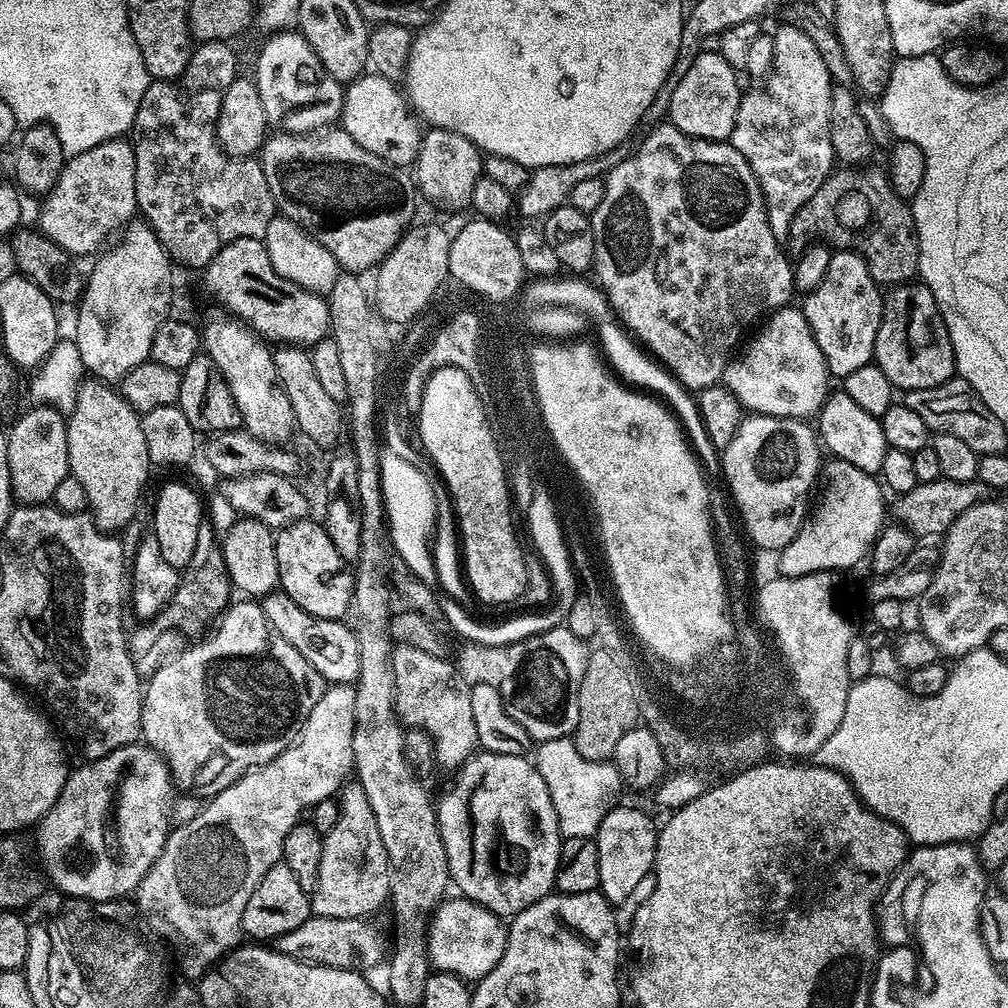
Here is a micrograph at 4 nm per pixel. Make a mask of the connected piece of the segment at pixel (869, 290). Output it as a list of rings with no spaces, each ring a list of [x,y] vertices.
[[[833,251],[826,278],[803,300],[804,317],[833,377],[843,378],[858,370],[858,366],[873,363],[878,326],[884,317],[884,298],[881,285],[872,277],[863,258],[856,252]]]

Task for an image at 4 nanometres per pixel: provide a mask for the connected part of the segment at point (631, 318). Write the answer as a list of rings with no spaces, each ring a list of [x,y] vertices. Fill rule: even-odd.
[[[660,122],[655,127],[656,129],[641,142],[640,149],[633,156],[625,155],[620,163],[613,166],[611,172],[607,173],[604,180],[602,203],[598,205],[598,210],[594,210],[590,214],[592,229],[594,230],[594,250],[596,251],[594,273],[596,272],[597,278],[600,279],[596,280],[607,296],[608,303],[615,313],[615,319],[672,376],[679,380],[684,388],[699,390],[709,388],[711,384],[721,383],[724,368],[733,355],[732,347],[736,343],[738,343],[737,345],[741,343],[740,335],[756,319],[759,321],[761,318],[767,317],[791,301],[788,299],[794,296],[792,287],[793,261],[784,257],[785,249],[782,247],[781,241],[770,230],[770,222],[764,209],[764,195],[760,189],[760,184],[756,181],[756,175],[750,170],[750,166],[741,152],[730,142],[699,140],[693,136],[687,136],[682,130],[674,127],[671,122]]]

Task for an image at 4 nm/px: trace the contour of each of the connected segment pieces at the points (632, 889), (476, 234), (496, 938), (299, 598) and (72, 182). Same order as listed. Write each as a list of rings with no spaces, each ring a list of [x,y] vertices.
[[[613,806],[601,818],[597,827],[595,842],[598,846],[598,891],[607,898],[609,904],[624,904],[640,888],[644,879],[649,879],[656,862],[656,838],[658,824],[655,824],[640,808],[620,808]]]
[[[472,218],[469,224],[462,225],[452,236],[449,266],[452,280],[460,276],[472,288],[478,288],[490,296],[504,297],[515,292],[522,267],[522,254],[518,254],[515,235],[511,231],[508,233],[495,220]]]
[[[467,898],[445,899],[428,921],[428,963],[437,972],[449,972],[465,982],[479,982],[498,966],[508,945],[505,921]]]
[[[305,518],[279,529],[278,555],[280,557],[279,587],[287,592],[290,598],[294,598],[294,602],[302,606],[306,614],[329,618],[340,618],[345,615],[351,604],[354,576],[351,571],[340,573],[341,558],[334,550],[334,546],[328,542],[326,530],[317,521],[315,524],[312,518]]]
[[[117,138],[71,157],[55,189],[43,197],[39,231],[76,258],[94,251],[111,232],[119,233],[138,212],[134,182],[136,155],[132,146],[131,139]]]

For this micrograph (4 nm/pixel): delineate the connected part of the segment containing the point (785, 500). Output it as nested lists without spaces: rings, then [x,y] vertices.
[[[745,415],[742,426],[738,426],[738,434],[734,434],[734,442],[722,449],[722,464],[727,469],[729,485],[732,486],[733,499],[739,515],[743,519],[744,529],[758,548],[779,552],[785,548],[798,534],[804,525],[806,513],[810,508],[808,495],[818,484],[822,472],[822,444],[818,432],[811,423],[804,420],[791,420],[785,416]]]

